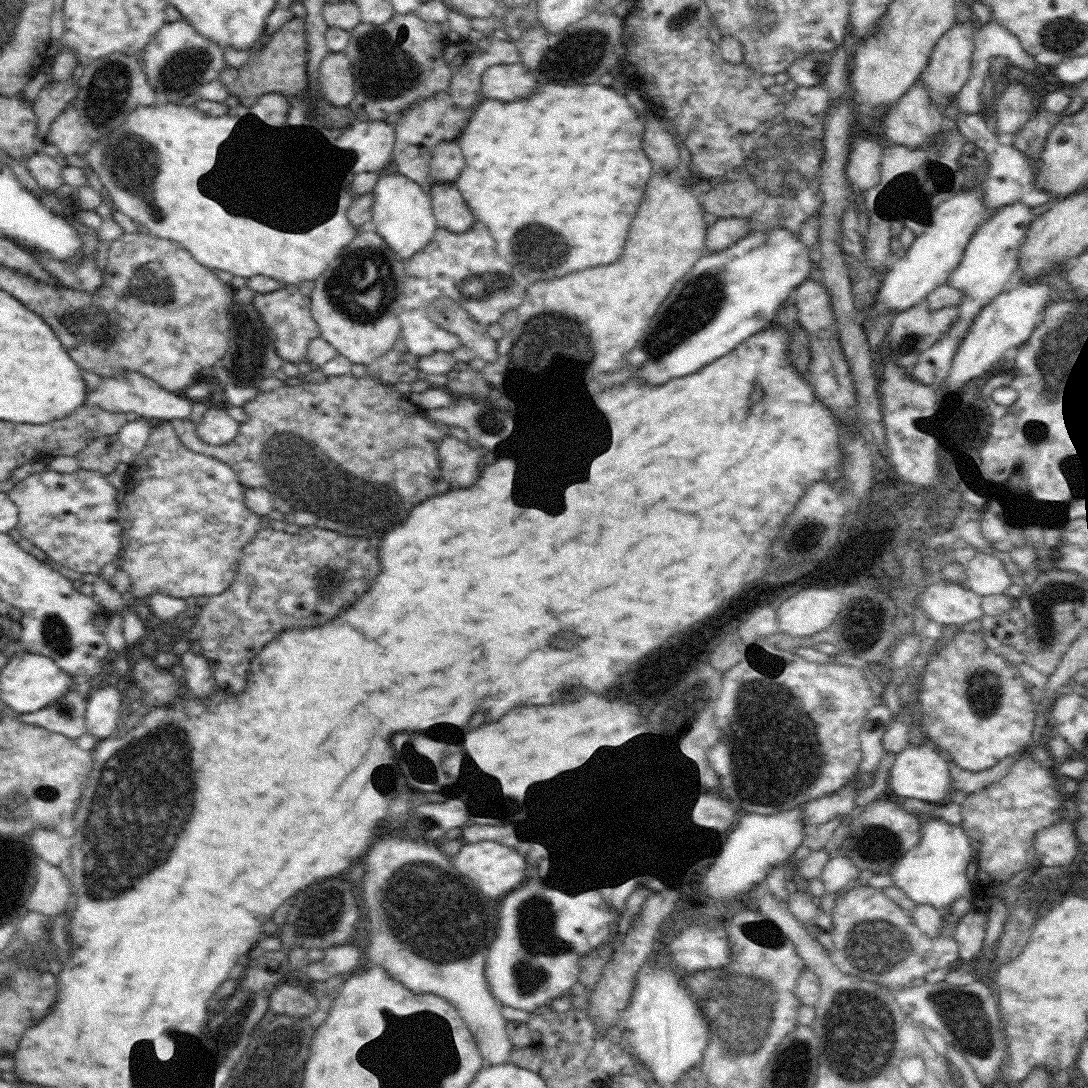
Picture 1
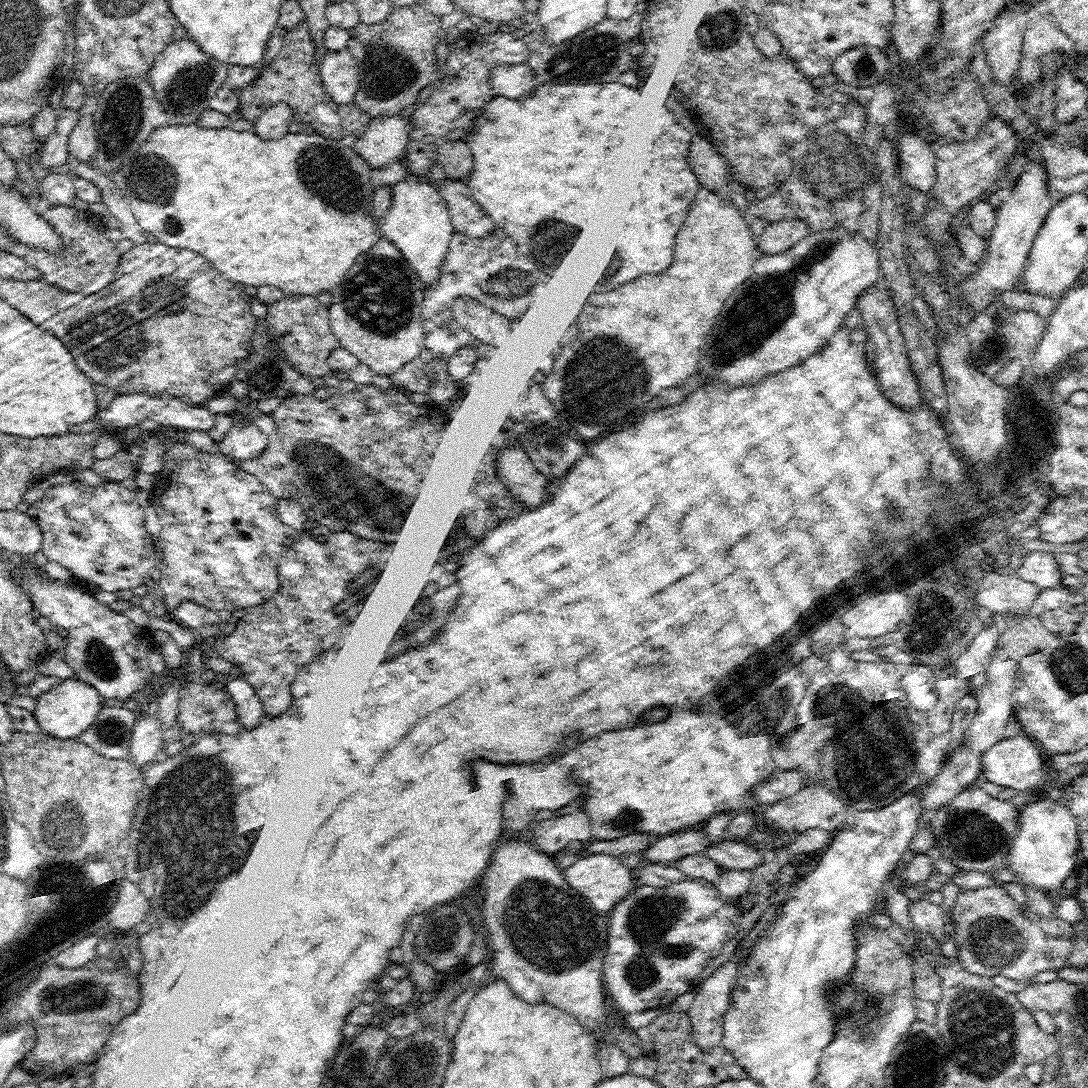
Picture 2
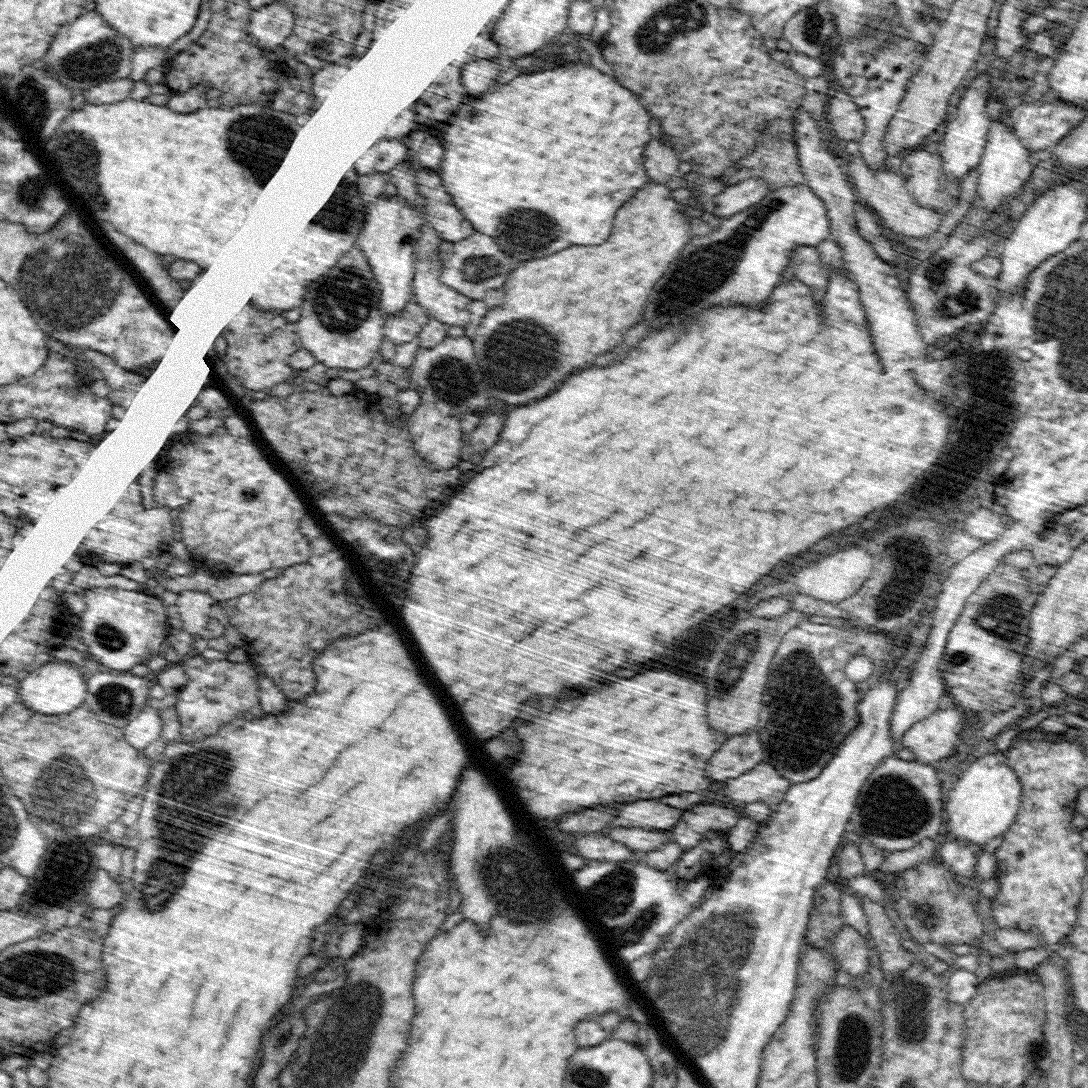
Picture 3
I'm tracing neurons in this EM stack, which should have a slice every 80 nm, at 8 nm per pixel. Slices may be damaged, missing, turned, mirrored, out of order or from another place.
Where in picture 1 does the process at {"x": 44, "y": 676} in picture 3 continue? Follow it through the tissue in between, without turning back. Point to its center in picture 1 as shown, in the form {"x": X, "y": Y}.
{"x": 30, "y": 681}

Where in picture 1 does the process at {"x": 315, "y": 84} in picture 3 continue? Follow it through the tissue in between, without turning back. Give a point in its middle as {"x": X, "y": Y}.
{"x": 368, "y": 145}

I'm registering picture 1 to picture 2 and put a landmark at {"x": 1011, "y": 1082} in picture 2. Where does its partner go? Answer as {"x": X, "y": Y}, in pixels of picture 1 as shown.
{"x": 884, "y": 1083}

